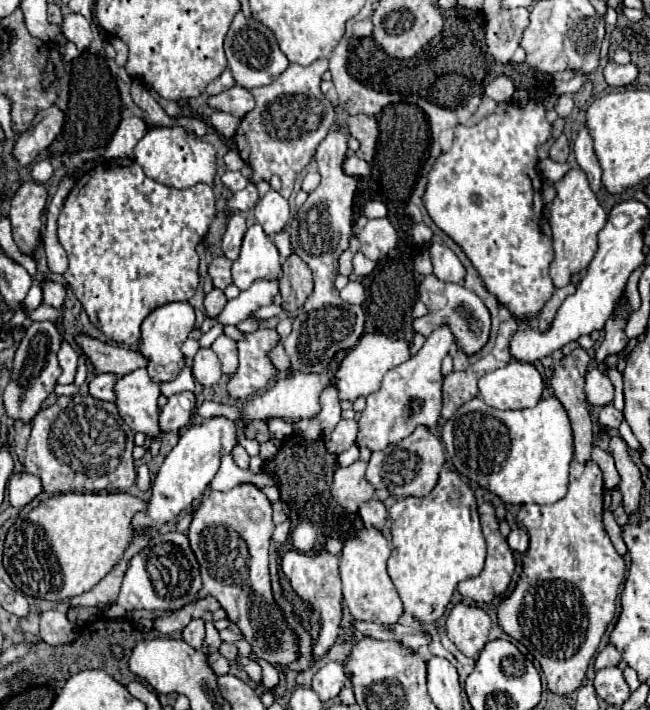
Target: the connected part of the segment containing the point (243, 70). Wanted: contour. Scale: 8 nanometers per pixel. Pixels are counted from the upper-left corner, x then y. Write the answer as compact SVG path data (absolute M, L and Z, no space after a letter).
M242 12L234 16L234 22L224 38L224 50L226 50L228 66L234 74L234 80L248 90L270 84L290 64L288 58L282 54L282 50L278 48L278 42L272 30L268 30L268 26L264 26L262 22L256 22L254 18L246 18Z

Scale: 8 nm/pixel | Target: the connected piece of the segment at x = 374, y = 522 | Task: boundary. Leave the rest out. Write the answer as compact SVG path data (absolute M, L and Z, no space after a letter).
M368 500L362 508L360 508L360 516L362 520L376 528L376 530L384 530L386 526L386 508L382 502L376 502L376 500Z

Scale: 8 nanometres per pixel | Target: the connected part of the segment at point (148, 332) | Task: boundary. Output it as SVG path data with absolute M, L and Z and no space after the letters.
M170 302L166 306L156 308L140 326L140 348L138 352L148 360L148 376L160 384L166 380L174 380L184 368L184 354L180 346L186 342L190 330L194 328L194 308L188 302Z

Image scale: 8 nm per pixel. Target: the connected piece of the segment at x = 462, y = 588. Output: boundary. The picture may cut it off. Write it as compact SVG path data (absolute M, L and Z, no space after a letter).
M484 502L480 504L478 514L480 514L482 532L488 546L486 564L476 578L462 580L458 584L458 592L464 598L474 602L490 602L494 596L500 596L502 592L506 592L516 564L514 564L510 546L498 532L498 520L496 520L494 508L488 502Z

